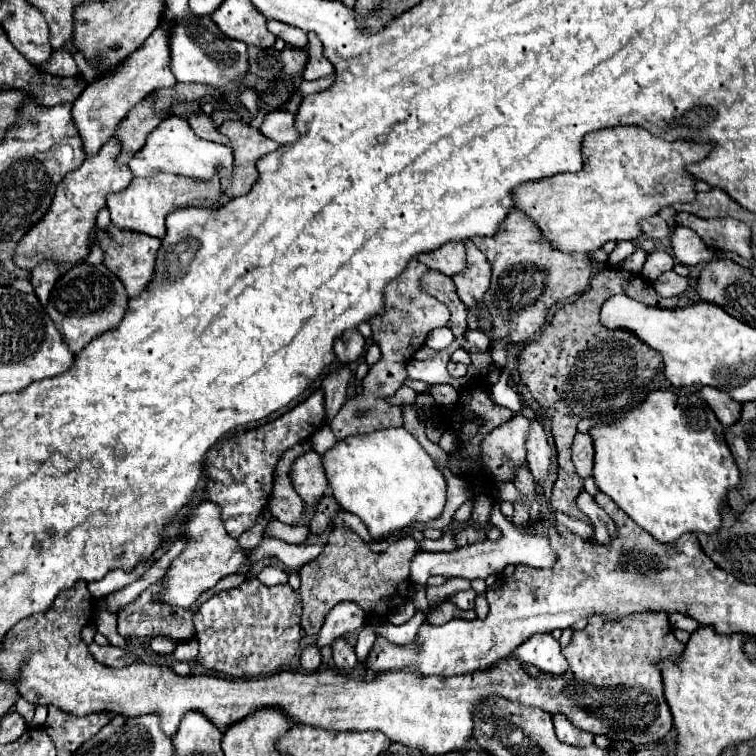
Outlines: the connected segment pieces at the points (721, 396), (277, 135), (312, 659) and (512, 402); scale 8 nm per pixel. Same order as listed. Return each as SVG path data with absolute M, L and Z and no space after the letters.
M703 387L697 391L713 409L713 413L717 415L717 419L729 427L737 421L737 417L741 417L741 403L737 403L735 399L731 399L729 395L725 395L725 391L717 391L713 387Z
M287 111L267 113L259 131L279 145L287 145L287 143L293 143L299 139L299 133L295 129L295 115L287 113Z
M307 645L303 651L301 651L301 667L305 671L315 671L321 667L321 651L319 647L313 647L313 645Z
M502 373L499 381L491 388L493 401L500 406L509 408L516 414L522 414L522 405L519 394L513 390L509 384L510 376L507 373Z

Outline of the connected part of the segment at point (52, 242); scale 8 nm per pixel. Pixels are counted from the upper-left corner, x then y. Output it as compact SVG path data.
M109 139L109 143L105 143L97 155L85 159L79 169L73 169L69 175L65 175L65 179L61 181L61 187L57 187L53 195L53 203L45 219L41 219L37 227L31 227L31 231L27 231L23 239L17 243L13 253L17 267L31 271L37 263L43 263L43 261L75 265L85 259L85 255L89 253L89 235L95 227L95 217L99 209L105 207L107 195L115 191L123 191L133 179L129 167L127 165L119 167L115 161L119 155L119 149L121 149L119 141Z

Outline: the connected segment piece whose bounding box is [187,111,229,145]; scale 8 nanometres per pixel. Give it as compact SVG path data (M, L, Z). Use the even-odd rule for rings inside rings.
M199 111L199 113L193 113L187 121L189 121L191 129L193 129L199 137L203 137L203 139L207 139L207 141L215 141L215 143L225 143L225 145L227 145L229 139L219 133L219 129L213 125L211 117L207 117L205 113L201 113L201 111Z

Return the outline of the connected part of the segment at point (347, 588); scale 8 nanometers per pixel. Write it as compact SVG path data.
M333 527L323 553L299 569L299 595L303 599L303 631L309 637L317 637L317 631L321 631L325 615L337 603L343 601L353 601L361 605L363 611L369 615L385 615L401 607L409 593L409 563L415 555L415 549L417 541L405 535L391 543L383 553L375 553L355 531L347 527Z

